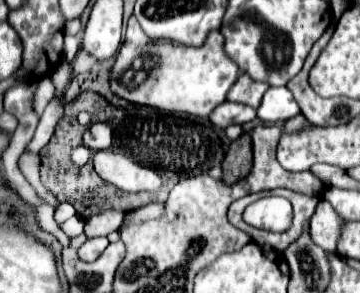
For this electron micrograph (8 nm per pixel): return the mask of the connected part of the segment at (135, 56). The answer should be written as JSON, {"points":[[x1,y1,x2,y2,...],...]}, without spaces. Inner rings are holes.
{"points":[[131,17,125,41,111,69,111,89,131,103,157,107,161,111,183,111,189,115,209,117,211,111,227,99,227,93,235,85,237,77,239,67,225,53,225,37,221,31,211,33,201,49,191,49,175,41,151,39,139,27,137,19]]}

